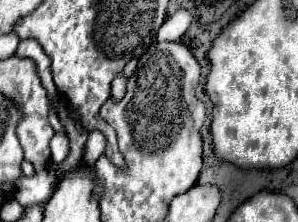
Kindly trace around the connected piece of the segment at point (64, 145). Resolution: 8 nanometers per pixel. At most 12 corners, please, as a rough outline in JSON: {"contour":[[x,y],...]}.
{"contour":[[64,133],[50,141],[52,161],[60,163],[68,157],[70,145]]}

